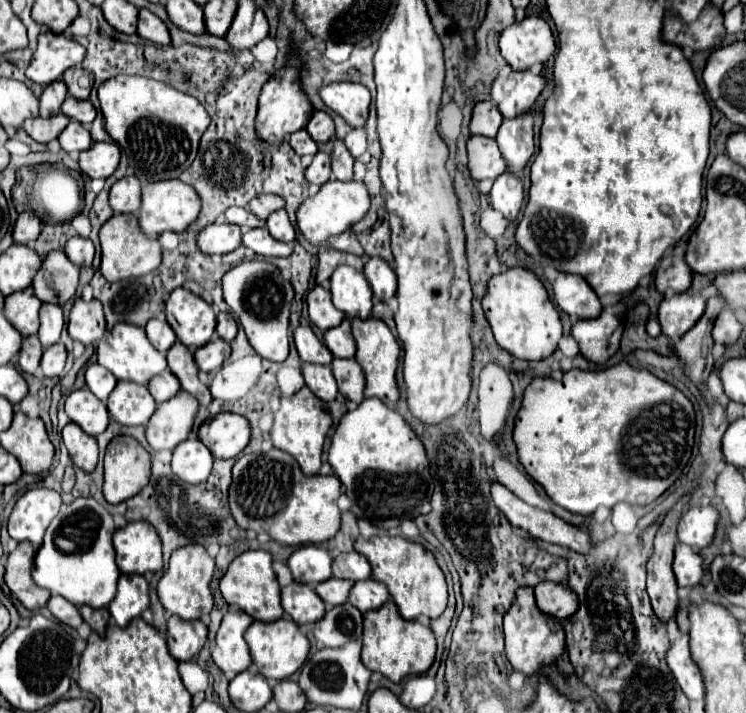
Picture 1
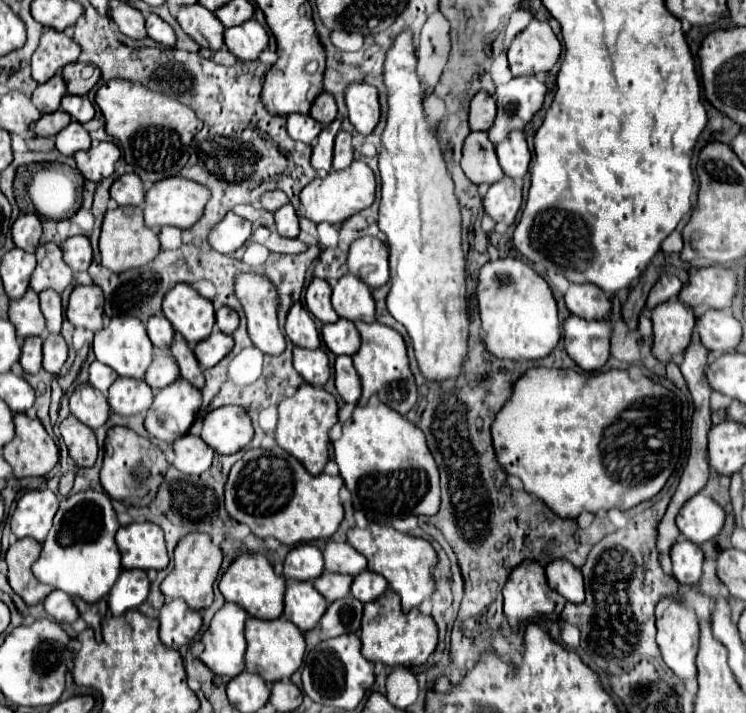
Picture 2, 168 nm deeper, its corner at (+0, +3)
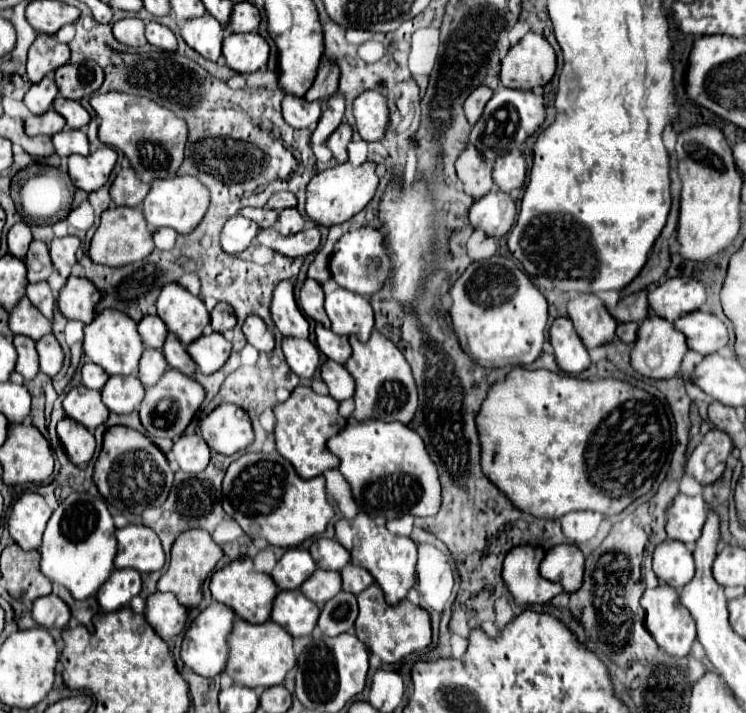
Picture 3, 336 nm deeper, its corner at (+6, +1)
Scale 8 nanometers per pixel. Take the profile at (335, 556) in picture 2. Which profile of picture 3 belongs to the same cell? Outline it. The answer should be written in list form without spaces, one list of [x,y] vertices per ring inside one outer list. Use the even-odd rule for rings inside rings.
[[[315,539],[309,547],[311,557],[315,559],[317,567],[321,569],[333,569],[333,571],[341,571],[345,565],[351,563],[351,555],[347,553],[345,547],[341,547],[337,541],[333,539]]]

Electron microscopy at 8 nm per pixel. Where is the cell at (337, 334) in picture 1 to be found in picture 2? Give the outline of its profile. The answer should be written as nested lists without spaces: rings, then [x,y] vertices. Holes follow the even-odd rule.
[[[339,319],[337,323],[323,325],[321,335],[327,349],[335,355],[355,355],[361,345],[361,337],[349,319]]]

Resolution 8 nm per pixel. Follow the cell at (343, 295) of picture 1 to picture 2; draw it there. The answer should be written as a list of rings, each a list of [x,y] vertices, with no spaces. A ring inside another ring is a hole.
[[[351,273],[343,275],[333,287],[333,307],[339,317],[345,317],[349,321],[375,321],[375,301],[371,289]]]

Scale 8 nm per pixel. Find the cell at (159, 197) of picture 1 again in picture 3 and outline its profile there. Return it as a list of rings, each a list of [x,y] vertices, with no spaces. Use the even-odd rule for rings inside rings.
[[[171,177],[171,179],[155,179],[151,183],[151,191],[143,201],[143,215],[151,229],[171,227],[177,233],[191,233],[203,219],[209,209],[209,191],[195,177]]]

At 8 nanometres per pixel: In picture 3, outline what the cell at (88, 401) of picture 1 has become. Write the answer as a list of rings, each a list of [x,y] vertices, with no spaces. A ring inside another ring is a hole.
[[[83,385],[73,387],[65,401],[63,401],[65,415],[75,419],[77,423],[85,425],[89,431],[93,431],[97,425],[105,423],[109,417],[109,409],[101,401],[101,393],[87,389]]]

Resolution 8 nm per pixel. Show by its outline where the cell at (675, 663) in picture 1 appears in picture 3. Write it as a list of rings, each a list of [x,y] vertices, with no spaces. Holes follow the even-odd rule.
[[[661,583],[655,589],[647,589],[641,597],[641,607],[645,609],[645,625],[663,651],[675,657],[683,657],[691,651],[691,645],[697,637],[695,623],[691,619],[691,613],[679,603],[679,593],[673,587],[667,587],[665,583]]]

